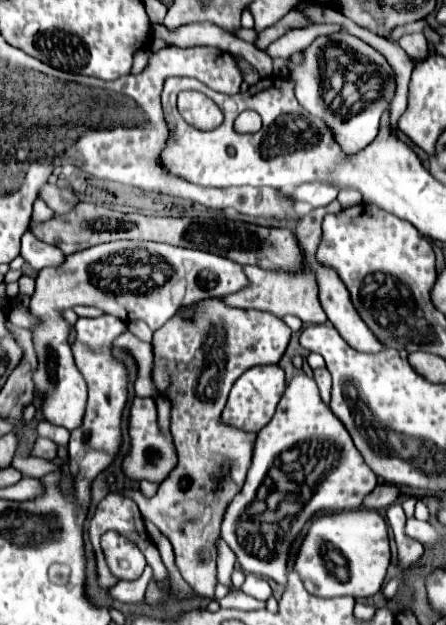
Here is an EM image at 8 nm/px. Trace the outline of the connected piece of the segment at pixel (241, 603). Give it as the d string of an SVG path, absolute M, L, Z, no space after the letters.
M241 591L227 595L225 599L218 600L220 607L235 607L235 609L265 609L265 601L257 601Z

